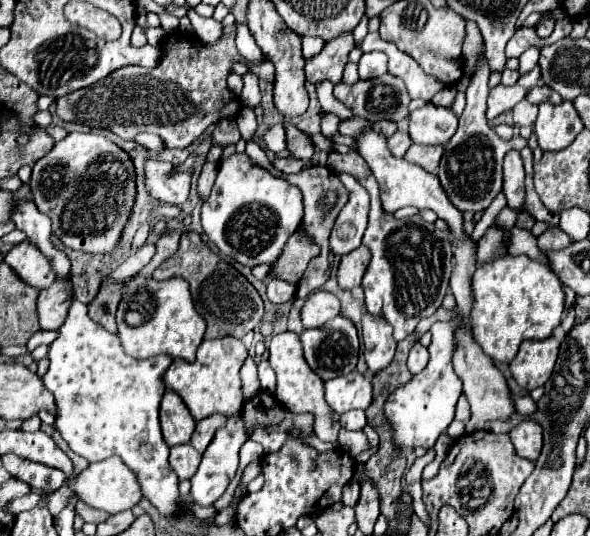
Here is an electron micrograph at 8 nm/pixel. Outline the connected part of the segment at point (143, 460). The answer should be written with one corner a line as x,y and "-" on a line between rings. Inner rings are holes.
72,299
72,307
68,313
66,323
58,329
60,337
50,345
50,367
42,377
44,387
56,399
56,423
54,429
62,435
68,447
86,457
88,461
102,461
112,455
118,455
134,473
138,473
138,481
142,487
144,497
166,517
176,519
180,513
186,511
186,501
178,491
178,475
168,465
168,445
162,439
158,409
164,387
164,373
172,363
172,357
154,355
150,359
134,359
130,357
122,345
118,335
108,333
102,325
94,323
88,317
88,307
78,299

